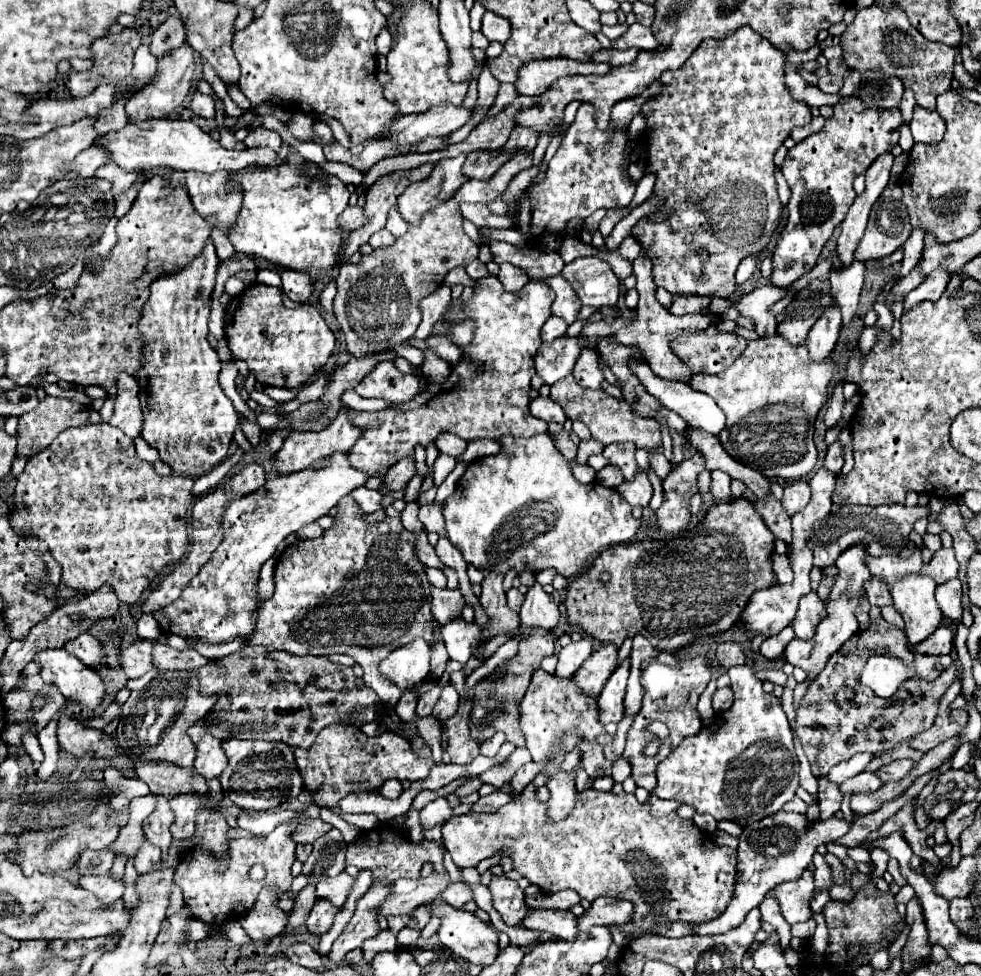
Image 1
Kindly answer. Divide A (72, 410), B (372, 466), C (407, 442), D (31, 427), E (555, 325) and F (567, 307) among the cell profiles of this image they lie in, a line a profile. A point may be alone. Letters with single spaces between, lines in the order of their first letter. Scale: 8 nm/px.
A D
B C
E
F

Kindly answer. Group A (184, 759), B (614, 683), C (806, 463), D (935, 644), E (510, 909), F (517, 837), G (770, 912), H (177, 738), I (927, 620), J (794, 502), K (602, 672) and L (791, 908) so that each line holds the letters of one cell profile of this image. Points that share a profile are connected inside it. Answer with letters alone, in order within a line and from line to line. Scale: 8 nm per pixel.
A H
B
C
D
E
F
G
I
J
K
L

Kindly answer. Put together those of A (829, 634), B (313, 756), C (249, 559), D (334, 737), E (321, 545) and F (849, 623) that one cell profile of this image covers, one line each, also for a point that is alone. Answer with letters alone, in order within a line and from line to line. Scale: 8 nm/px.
A F
B D
C
E

